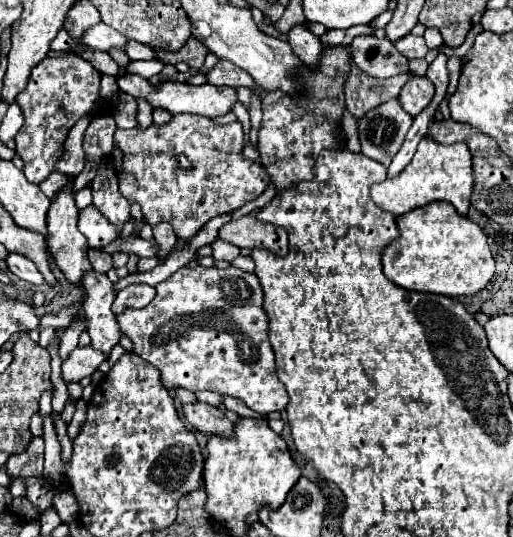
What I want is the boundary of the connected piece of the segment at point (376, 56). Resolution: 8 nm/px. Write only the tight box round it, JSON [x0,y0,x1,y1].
[351,36,409,78]

